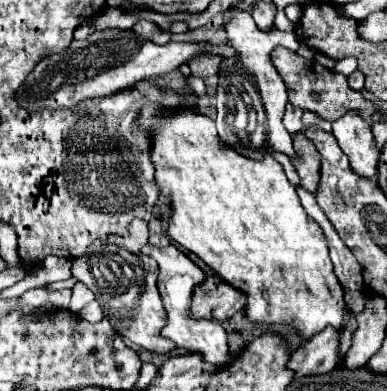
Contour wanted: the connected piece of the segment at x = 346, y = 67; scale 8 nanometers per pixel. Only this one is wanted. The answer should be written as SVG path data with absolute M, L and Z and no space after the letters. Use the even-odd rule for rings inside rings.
M345 57L345 59L339 59L335 63L335 71L343 73L343 75L351 75L355 69L357 69L357 59L355 57Z

